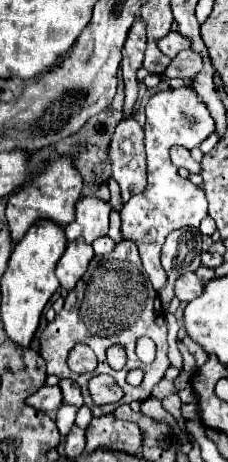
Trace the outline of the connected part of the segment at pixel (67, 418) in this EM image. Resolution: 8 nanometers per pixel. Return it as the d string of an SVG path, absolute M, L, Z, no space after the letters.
M61 405L61 407L57 409L55 423L57 423L59 433L61 433L63 437L65 437L65 435L69 433L69 429L73 427L73 423L75 423L75 413L77 413L77 409L73 409L73 407L69 407L69 405Z

